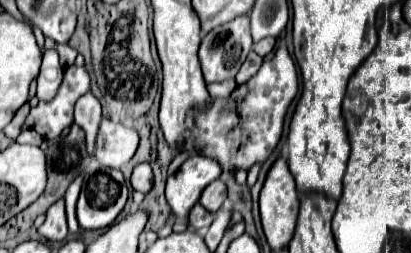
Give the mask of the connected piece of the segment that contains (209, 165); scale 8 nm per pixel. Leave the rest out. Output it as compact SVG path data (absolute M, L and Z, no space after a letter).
M189 157L177 173L167 177L167 203L171 205L173 213L181 219L187 219L187 211L199 201L203 189L219 179L219 163L213 159L203 159L203 157Z

